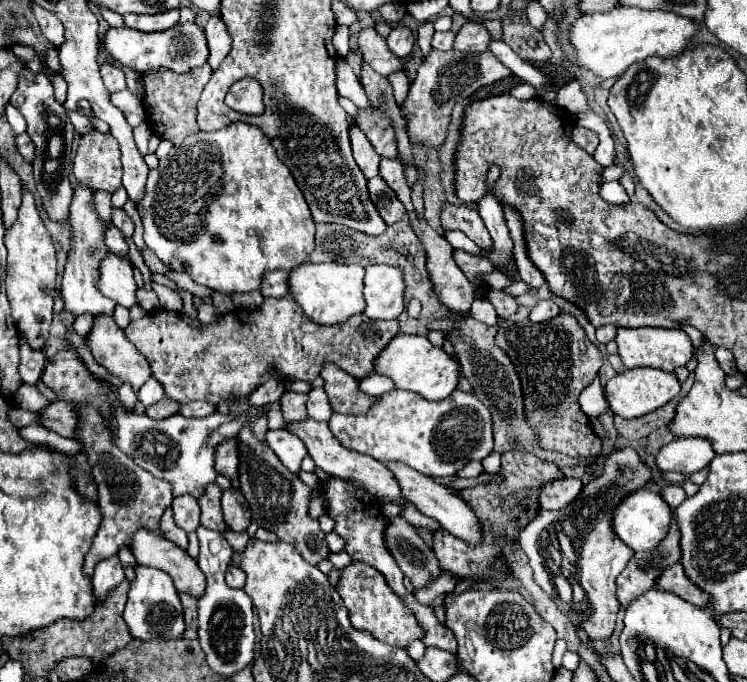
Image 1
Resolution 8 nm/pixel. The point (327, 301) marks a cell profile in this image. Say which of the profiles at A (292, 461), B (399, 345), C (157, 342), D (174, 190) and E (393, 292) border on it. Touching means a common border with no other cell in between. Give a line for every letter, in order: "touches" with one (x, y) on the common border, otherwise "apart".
A: apart
B: apart
C: touches (313, 320)
D: touches (298, 265)
E: touches (362, 290)

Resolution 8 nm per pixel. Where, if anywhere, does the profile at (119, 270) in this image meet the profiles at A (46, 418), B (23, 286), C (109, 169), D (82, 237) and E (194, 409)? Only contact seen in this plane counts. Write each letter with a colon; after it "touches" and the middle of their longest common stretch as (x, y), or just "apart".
A: apart
B: apart
C: apart
D: touches (97, 282)
E: apart

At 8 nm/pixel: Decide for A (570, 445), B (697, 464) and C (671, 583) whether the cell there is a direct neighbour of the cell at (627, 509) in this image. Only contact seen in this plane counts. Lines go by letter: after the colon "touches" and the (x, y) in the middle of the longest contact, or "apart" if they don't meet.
A: apart
B: apart
C: apart

